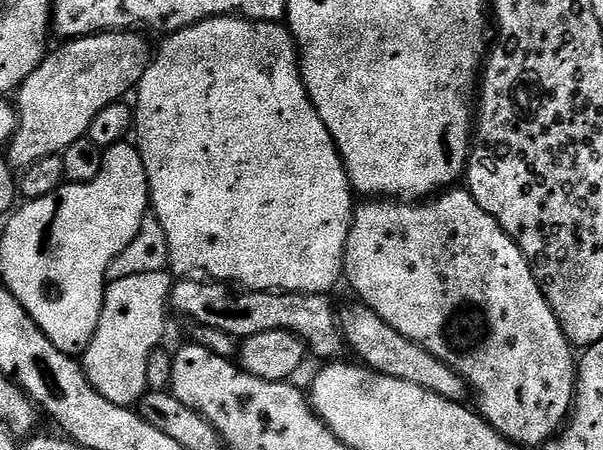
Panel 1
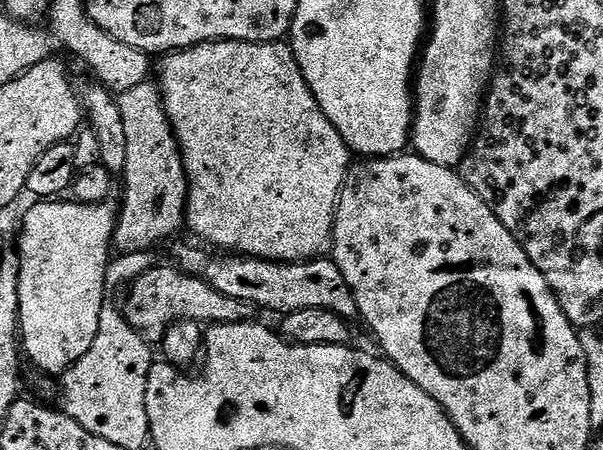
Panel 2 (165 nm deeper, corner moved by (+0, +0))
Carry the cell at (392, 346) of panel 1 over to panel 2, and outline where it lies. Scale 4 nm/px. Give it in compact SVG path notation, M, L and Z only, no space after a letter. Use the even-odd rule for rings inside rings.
M191 243L177 246L175 263L181 270L192 276L203 276L206 283L214 286L214 290L218 290L230 298L245 300L247 304L253 305L257 309L269 308L272 312L280 312L279 314L287 314L294 310L334 310L334 314L338 314L343 320L352 322L357 319L354 294L350 290L350 286L346 286L346 278L342 278L342 270L338 270L336 261L331 258L317 258L286 264L278 260L259 260L253 256L239 254L212 254L216 256L212 256L208 260L207 254L203 252L205 249L199 243Z

